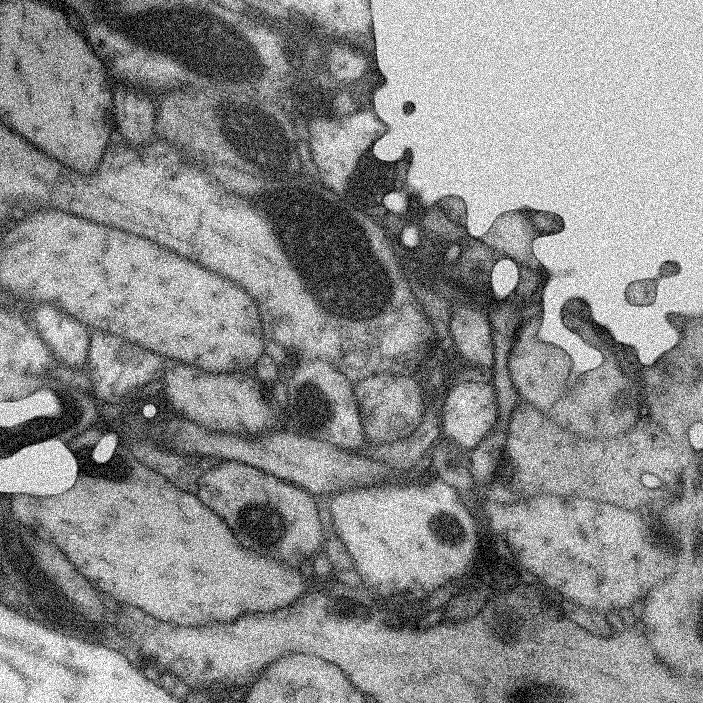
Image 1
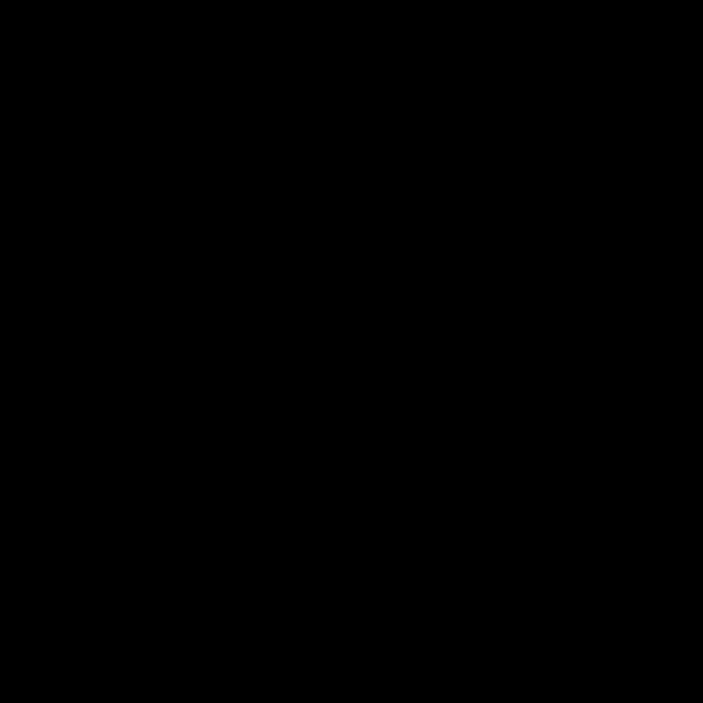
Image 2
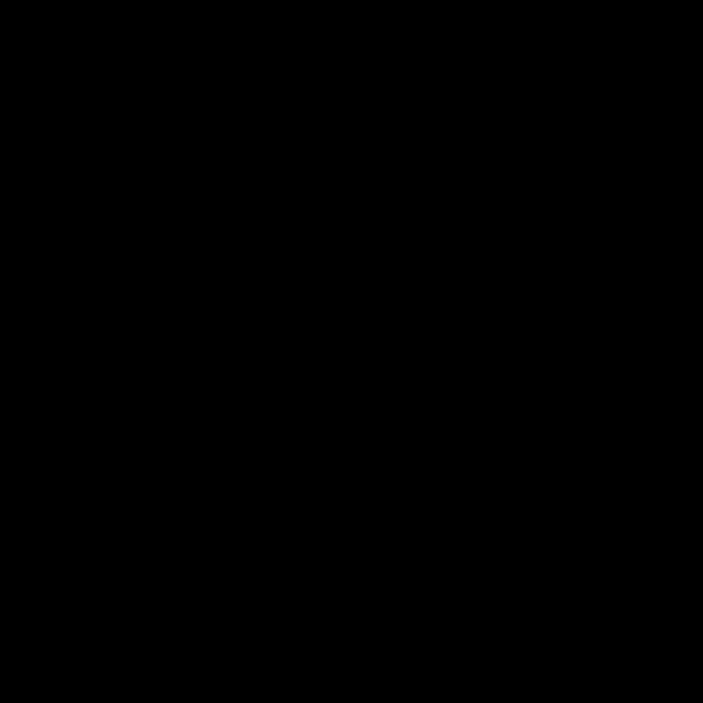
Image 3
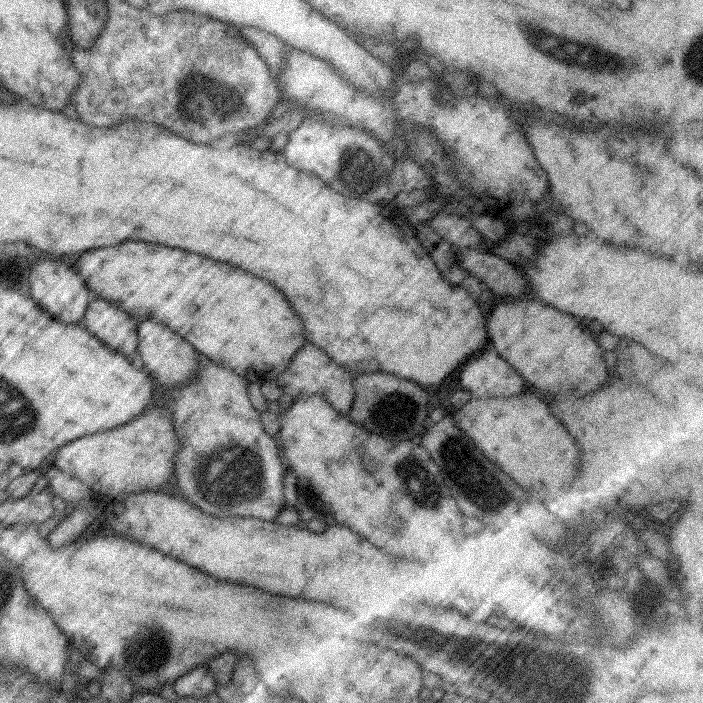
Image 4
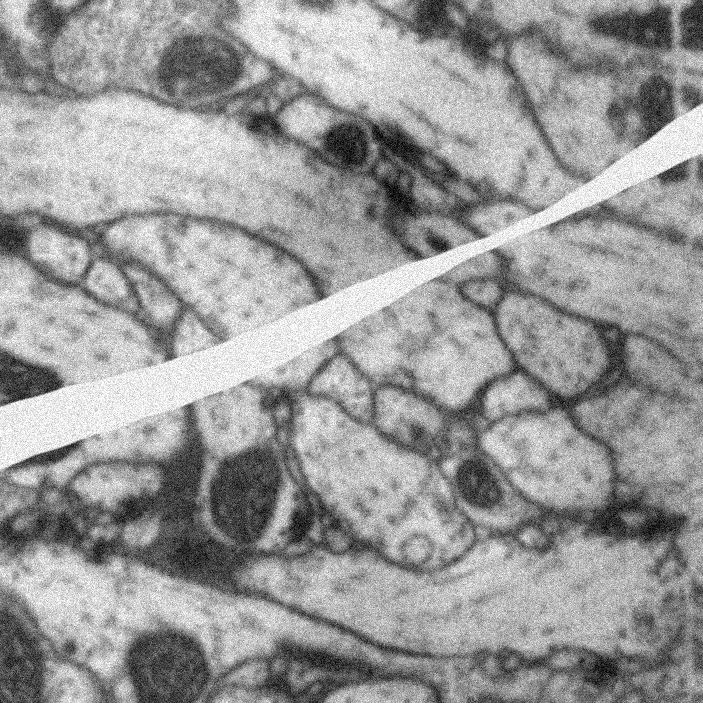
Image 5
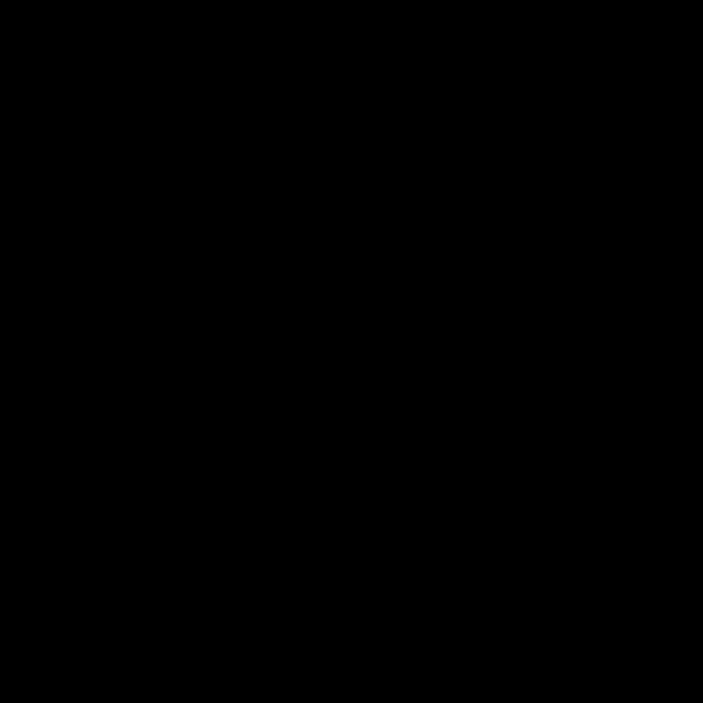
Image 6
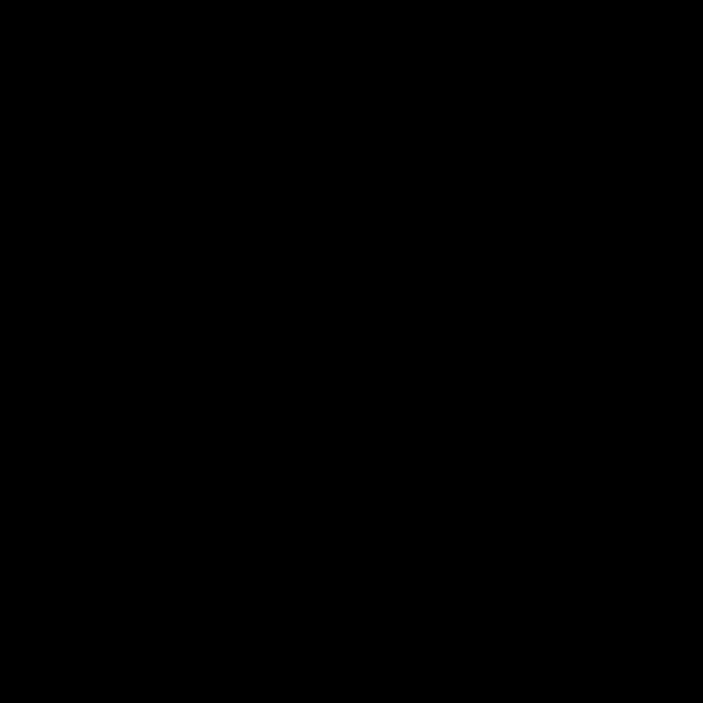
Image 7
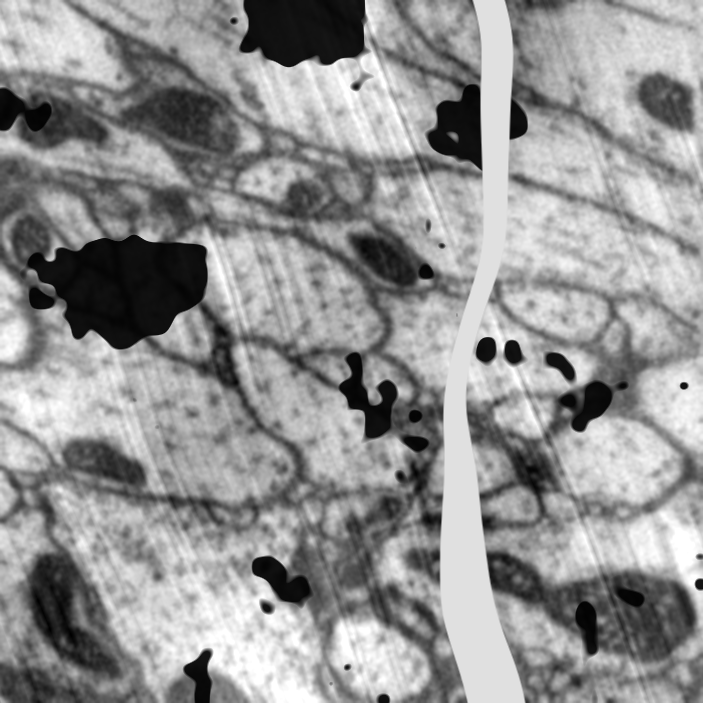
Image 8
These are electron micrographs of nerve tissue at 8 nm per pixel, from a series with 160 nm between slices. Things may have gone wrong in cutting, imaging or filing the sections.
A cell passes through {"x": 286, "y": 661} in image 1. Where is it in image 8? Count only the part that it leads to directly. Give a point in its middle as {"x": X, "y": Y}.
{"x": 377, "y": 660}

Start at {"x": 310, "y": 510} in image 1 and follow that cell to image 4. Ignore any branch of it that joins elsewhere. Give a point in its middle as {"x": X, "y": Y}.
{"x": 228, "y": 466}

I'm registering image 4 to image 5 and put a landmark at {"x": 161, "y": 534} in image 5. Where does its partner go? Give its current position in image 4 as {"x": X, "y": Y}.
{"x": 140, "y": 510}

